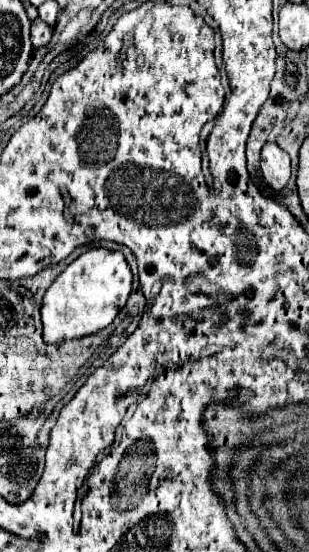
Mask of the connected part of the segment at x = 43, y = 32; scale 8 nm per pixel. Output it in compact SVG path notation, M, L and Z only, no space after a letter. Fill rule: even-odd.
M40 17L34 19L32 21L32 45L42 47L42 45L46 45L50 41L50 37L52 37L52 27L46 25Z

